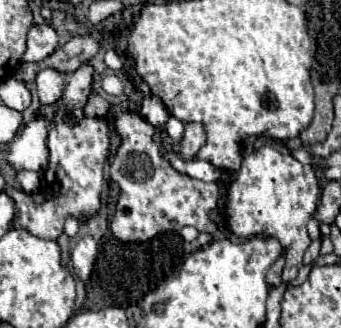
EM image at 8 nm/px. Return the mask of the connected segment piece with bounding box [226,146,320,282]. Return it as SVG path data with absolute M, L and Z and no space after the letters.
M262 146L244 158L240 172L228 188L227 222L238 238L272 236L288 248L282 280L290 282L298 276L302 256L310 246L306 222L312 218L318 200L320 184L312 166L304 166L294 156L282 154L272 146Z

